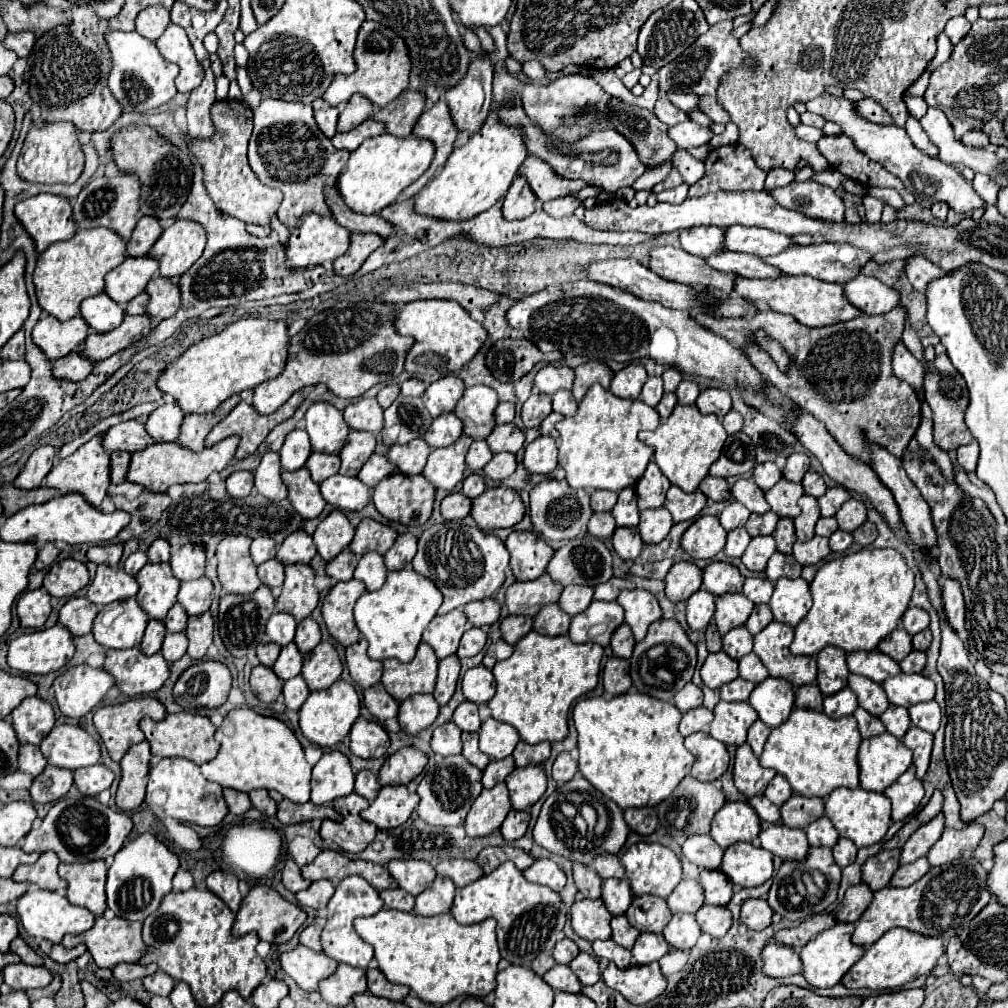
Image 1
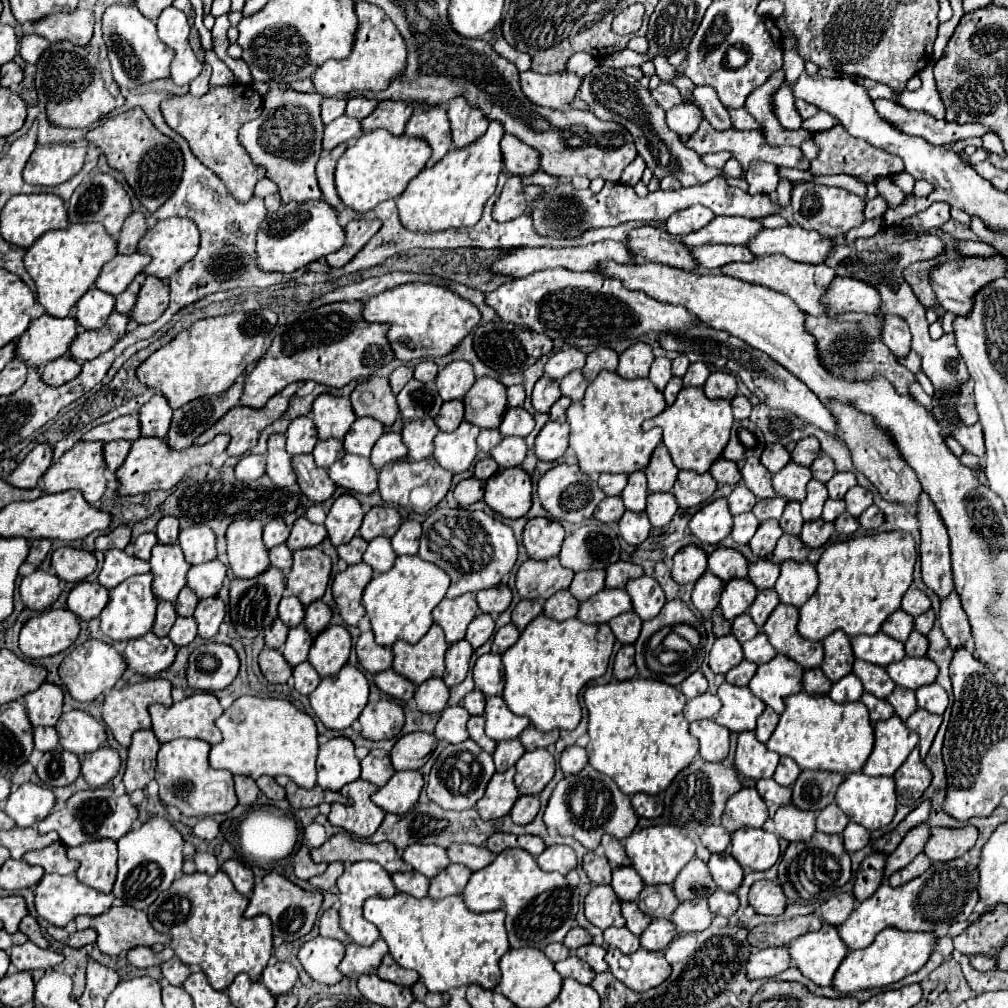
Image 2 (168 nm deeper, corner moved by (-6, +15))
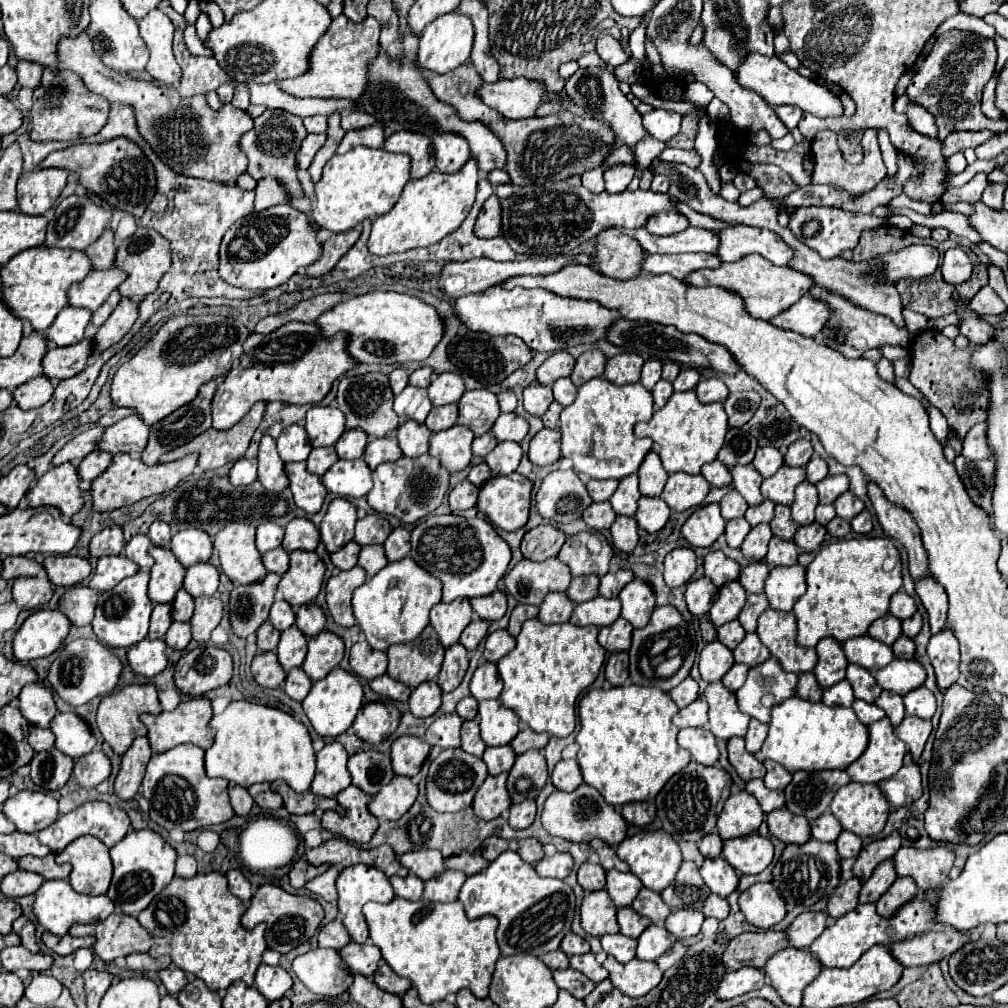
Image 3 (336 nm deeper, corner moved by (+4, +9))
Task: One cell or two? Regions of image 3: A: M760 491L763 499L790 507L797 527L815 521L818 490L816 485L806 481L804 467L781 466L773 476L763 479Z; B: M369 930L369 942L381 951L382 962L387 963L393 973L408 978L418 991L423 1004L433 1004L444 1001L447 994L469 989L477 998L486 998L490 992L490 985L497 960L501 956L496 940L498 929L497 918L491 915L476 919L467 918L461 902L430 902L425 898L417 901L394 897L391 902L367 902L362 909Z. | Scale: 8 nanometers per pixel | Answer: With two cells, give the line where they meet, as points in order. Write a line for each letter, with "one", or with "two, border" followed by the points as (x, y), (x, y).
A: two, border (805, 481), (802, 480), (794, 488), (794, 499), (790, 507)
B: one

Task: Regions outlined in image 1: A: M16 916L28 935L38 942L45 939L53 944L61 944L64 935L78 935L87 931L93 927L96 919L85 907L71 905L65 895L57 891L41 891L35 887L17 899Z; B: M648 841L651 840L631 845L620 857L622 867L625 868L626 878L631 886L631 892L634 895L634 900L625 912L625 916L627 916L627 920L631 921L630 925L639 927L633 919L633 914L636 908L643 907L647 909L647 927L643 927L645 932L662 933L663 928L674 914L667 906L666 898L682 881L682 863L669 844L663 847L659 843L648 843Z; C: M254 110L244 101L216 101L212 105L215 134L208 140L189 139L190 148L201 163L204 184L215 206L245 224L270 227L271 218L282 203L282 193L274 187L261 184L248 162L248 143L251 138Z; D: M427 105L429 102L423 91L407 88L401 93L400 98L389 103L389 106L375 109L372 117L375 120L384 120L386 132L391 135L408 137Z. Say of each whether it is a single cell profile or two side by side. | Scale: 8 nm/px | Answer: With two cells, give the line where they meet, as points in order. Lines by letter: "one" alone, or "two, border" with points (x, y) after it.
A: one
B: two, border (634, 896), (647, 893), (665, 899)
C: one
D: one

